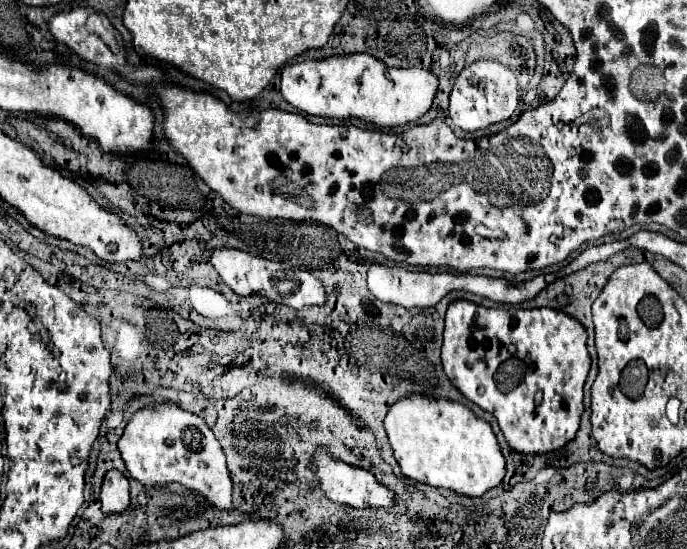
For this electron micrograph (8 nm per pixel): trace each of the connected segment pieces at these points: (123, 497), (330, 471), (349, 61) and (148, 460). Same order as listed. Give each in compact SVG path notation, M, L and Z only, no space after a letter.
M108 470L102 482L102 510L104 514L120 514L128 508L130 504L130 488L128 488L128 478L120 470Z
M318 446L312 454L312 462L310 466L314 468L314 476L322 488L322 492L336 504L340 506L352 506L352 508L386 508L392 510L396 506L396 494L392 494L392 490L388 490L384 484L380 484L372 472L360 468L360 466L352 466L348 462L336 460L328 448Z
M368 54L304 60L282 68L280 92L300 112L326 118L358 118L374 126L402 126L418 120L432 106L438 80L424 68L388 68Z
M162 402L154 406L140 408L134 412L130 422L124 428L124 434L118 440L118 450L122 454L122 460L126 462L126 468L134 480L138 480L144 486L158 486L158 484L180 484L184 488L190 488L192 494L198 494L200 500L206 500L218 508L232 508L232 480L230 472L226 468L226 456L220 448L220 442L214 438L212 430L204 424L202 418L198 418L192 412L182 410L174 402Z

